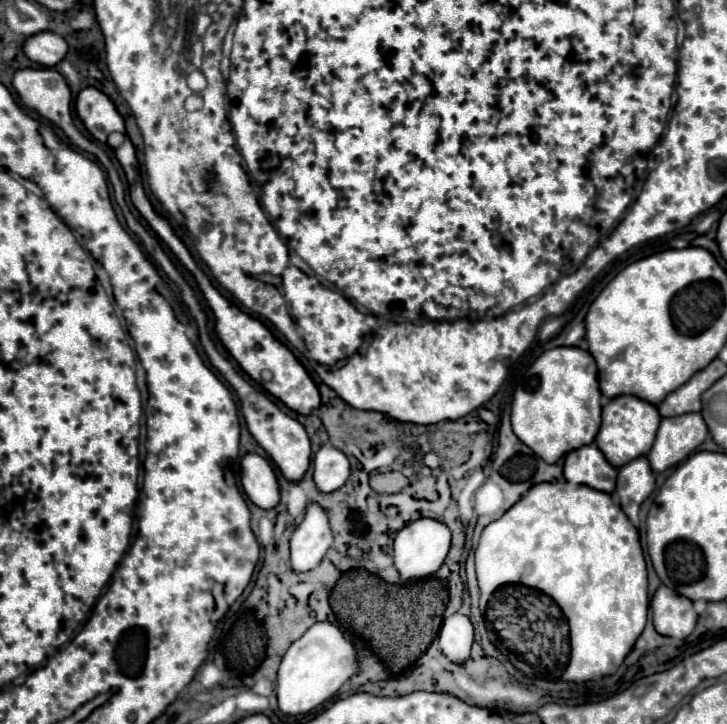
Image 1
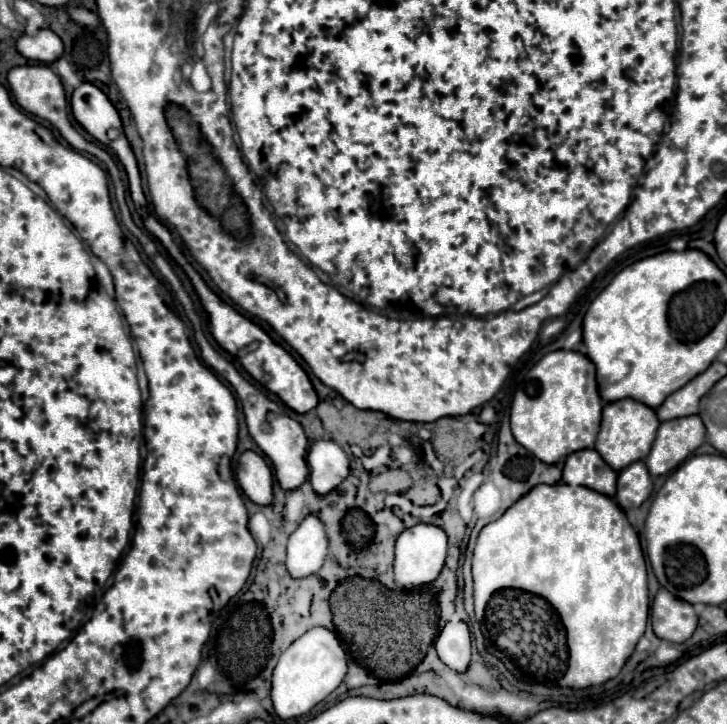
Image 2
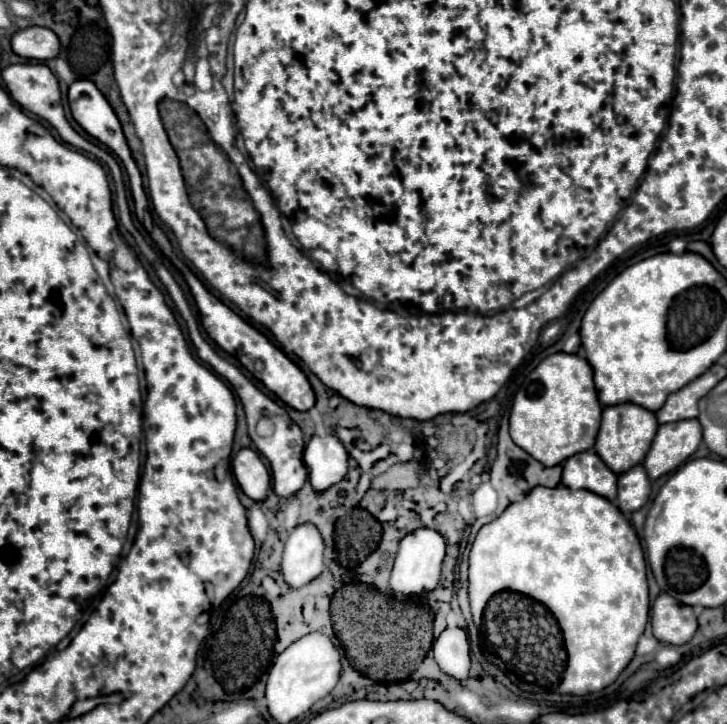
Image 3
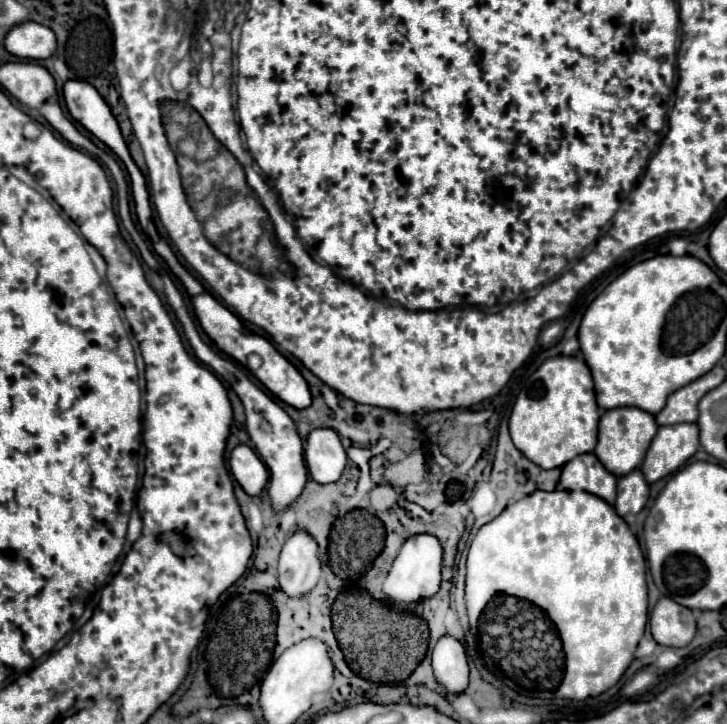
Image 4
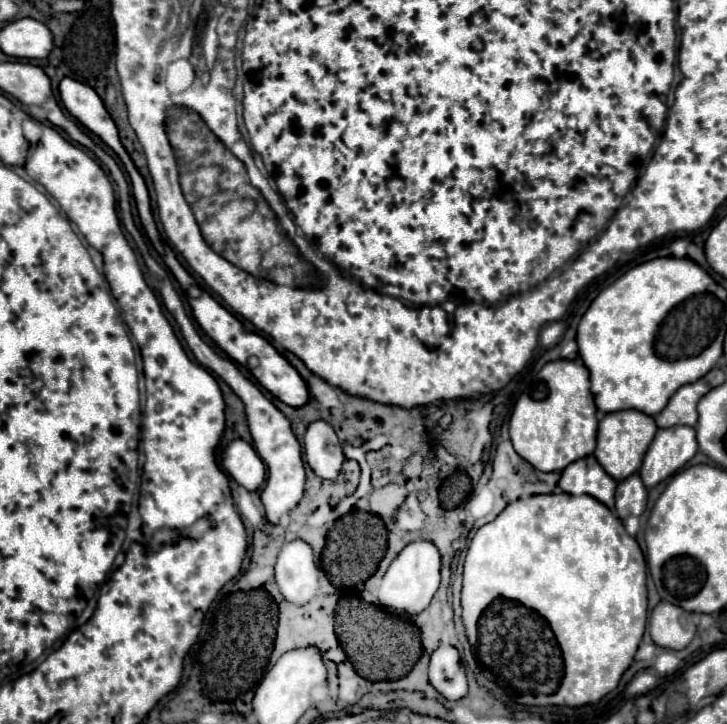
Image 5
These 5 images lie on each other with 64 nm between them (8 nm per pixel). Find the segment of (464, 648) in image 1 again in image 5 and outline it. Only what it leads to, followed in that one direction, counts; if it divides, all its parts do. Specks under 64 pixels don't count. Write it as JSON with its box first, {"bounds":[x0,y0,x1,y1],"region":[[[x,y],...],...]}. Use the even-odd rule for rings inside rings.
{"bounds":[428,646,468,700],"region":[[[440,646],[430,660],[428,668],[430,684],[446,698],[446,700],[460,700],[468,692],[468,682],[464,674],[464,666],[460,664],[460,654],[454,646]]]}

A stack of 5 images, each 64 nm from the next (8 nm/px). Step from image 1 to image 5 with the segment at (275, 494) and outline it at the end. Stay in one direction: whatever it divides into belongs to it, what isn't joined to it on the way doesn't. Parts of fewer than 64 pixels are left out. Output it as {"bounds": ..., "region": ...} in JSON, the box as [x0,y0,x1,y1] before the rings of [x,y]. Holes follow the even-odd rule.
{"bounds":[220,438,266,490],"region":[[[242,438],[232,440],[220,454],[224,470],[246,490],[258,490],[266,478],[266,466],[256,450]]]}

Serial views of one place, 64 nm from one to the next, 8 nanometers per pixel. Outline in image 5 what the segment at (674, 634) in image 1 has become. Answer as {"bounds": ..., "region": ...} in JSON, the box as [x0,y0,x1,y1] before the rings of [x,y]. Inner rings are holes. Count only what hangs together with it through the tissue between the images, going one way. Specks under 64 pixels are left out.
{"bounds":[650,602,696,650],"region":[[[660,602],[650,614],[650,636],[656,646],[682,650],[696,634],[692,614],[670,602]]]}

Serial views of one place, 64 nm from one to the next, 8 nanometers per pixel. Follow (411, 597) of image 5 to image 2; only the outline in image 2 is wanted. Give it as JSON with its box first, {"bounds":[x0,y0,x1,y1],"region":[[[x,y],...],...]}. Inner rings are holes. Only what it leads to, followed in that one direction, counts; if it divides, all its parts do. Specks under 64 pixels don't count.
{"bounds":[394,524,448,588],"region":[[[416,524],[404,530],[396,540],[396,560],[394,560],[394,580],[400,588],[416,588],[432,584],[446,560],[448,536],[444,530],[432,524]]]}

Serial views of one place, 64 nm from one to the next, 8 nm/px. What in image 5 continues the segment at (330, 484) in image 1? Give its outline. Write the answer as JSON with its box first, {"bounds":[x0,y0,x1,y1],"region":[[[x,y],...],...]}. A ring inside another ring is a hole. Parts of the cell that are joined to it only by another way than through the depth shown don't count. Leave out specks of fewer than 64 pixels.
{"bounds":[304,420,345,478],"region":[[[316,420],[304,434],[304,452],[310,468],[320,478],[336,478],[345,461],[342,446],[332,437],[332,426],[324,420]]]}

